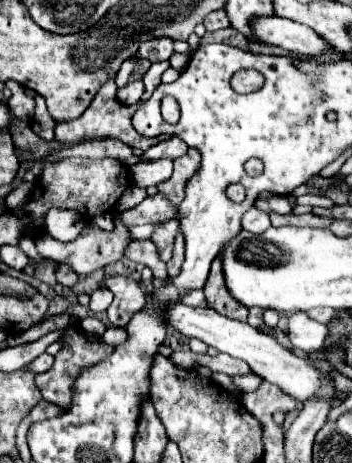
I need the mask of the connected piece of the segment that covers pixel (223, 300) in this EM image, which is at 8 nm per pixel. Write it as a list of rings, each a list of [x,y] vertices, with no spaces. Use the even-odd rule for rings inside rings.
[[[217,256],[213,260],[213,266],[211,266],[211,272],[209,272],[209,278],[207,278],[203,292],[205,292],[209,306],[213,310],[217,310],[219,314],[233,318],[233,320],[241,320],[241,322],[247,320],[247,314],[249,314],[247,306],[241,306],[241,302],[237,302],[225,286],[225,276],[221,270],[221,256]]]

